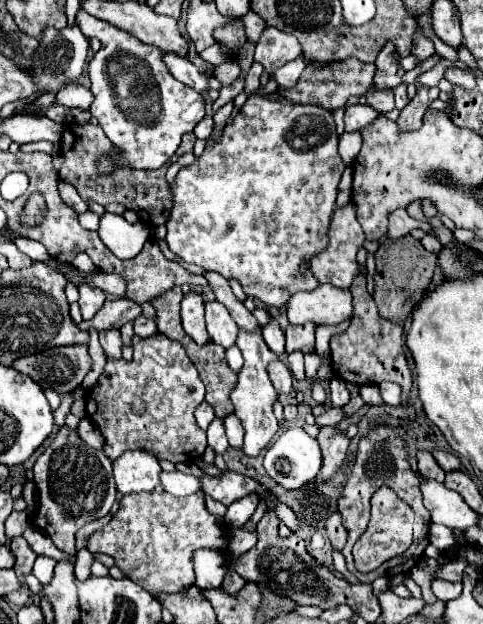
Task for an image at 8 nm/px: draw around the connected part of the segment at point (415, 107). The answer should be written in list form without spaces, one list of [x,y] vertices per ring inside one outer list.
[[[416,84],[416,96],[412,98],[412,102],[400,112],[396,124],[400,132],[410,132],[410,130],[418,130],[422,126],[422,118],[430,106],[432,100],[438,98],[438,88],[430,88],[430,86],[422,86]]]

